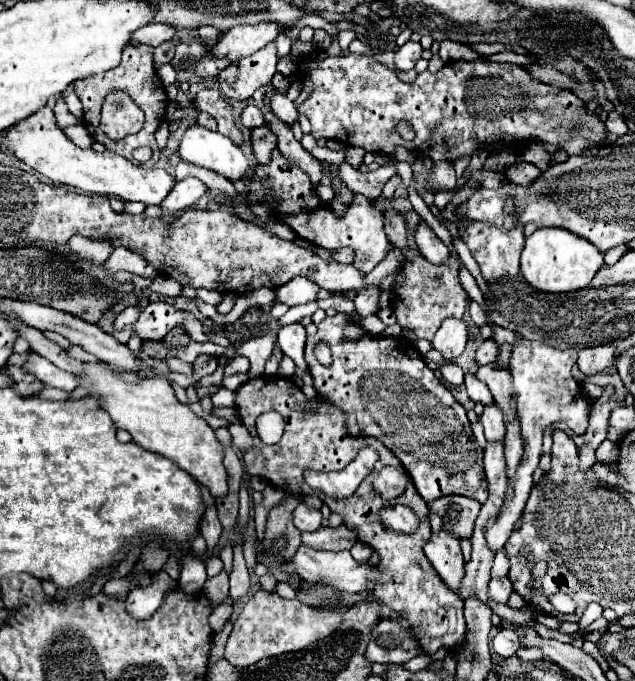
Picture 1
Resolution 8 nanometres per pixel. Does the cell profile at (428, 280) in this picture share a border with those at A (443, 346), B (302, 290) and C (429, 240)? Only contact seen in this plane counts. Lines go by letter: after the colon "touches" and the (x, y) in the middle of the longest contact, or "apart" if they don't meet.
A: touches (441, 324)
B: apart
C: touches (430, 261)

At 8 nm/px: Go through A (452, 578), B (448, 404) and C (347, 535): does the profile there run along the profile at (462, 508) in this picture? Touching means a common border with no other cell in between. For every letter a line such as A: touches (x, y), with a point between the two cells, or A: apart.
A: touches (451, 532)
B: touches (459, 495)
C: apart

